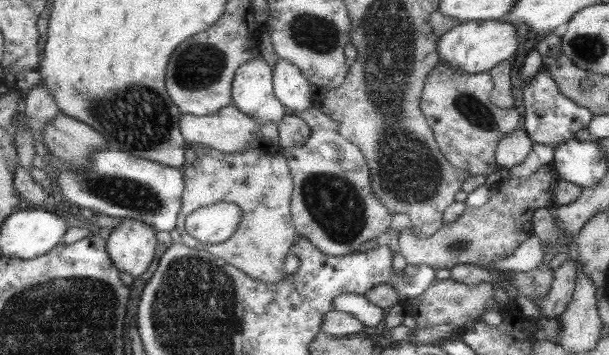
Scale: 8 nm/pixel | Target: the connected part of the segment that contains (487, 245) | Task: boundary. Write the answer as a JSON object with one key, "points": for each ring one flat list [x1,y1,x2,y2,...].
{"points":[[549,164,541,165,532,175,521,179,521,177,507,178,497,185,489,188,490,196,487,201,479,207,466,206,462,214,460,214,452,223,442,224,430,237,422,235,416,236,409,228,404,228,397,232,397,244,399,245,399,255,404,258,406,265,426,265,430,270,438,269,450,270,454,265,478,265,482,268,491,268,491,265,512,256,515,249,519,247,523,241,532,236,531,233,531,215,535,209,549,206,552,197,548,183,552,179,552,166]]}

